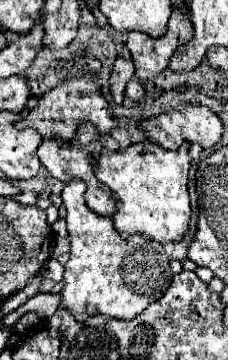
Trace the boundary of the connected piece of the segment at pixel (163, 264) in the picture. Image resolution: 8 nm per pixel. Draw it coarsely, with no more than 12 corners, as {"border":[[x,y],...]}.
{"border":[[62,190],[70,260],[60,306],[134,318],[174,274],[164,244],[124,238]]}

